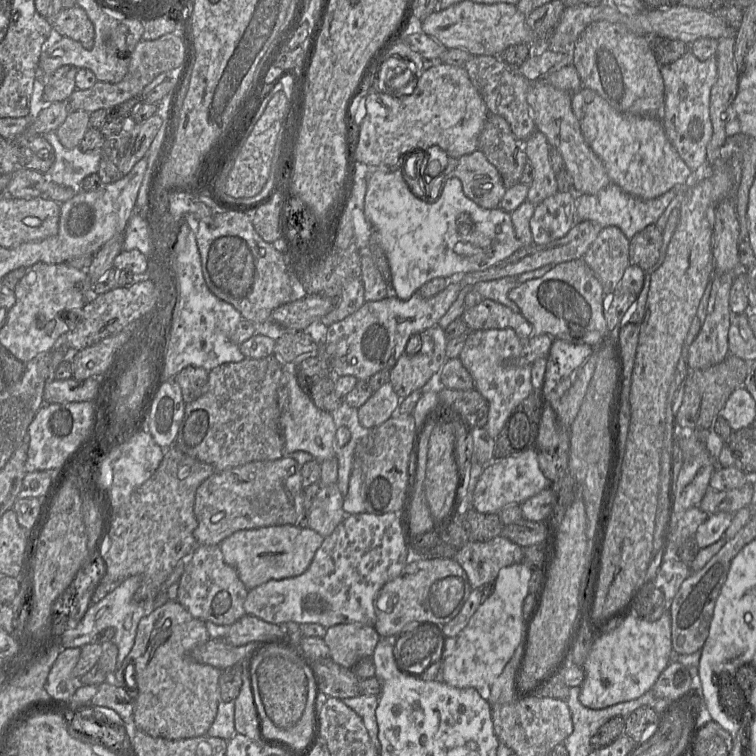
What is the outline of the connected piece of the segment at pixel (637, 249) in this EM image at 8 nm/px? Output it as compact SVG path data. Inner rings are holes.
M655 224L648 225L636 233L629 243L629 259L632 265L643 270L651 268L659 259L663 242L663 231Z

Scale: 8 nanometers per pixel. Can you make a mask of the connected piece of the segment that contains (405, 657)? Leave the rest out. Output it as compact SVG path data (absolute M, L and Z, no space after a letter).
M420 622L403 629L393 638L393 655L398 668L421 675L431 664L443 660L446 637L441 626Z

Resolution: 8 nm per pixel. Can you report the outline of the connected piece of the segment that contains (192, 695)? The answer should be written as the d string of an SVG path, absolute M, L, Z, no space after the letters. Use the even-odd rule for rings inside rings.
M169 600L140 620L130 653L110 679L117 686L124 688L132 699L133 719L138 730L166 740L206 735L222 702L218 683L220 670L195 662L191 658L191 651L209 639L205 622L193 617L178 601Z

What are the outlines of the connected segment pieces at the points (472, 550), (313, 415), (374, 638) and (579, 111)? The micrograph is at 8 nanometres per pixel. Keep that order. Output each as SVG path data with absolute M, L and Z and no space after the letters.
M503 536L488 541L469 541L455 554L455 561L463 568L472 589L492 585L500 569L524 559L523 547Z
M284 365L284 372L278 389L278 406L280 409L280 427L284 438L286 454L304 451L319 462L335 458L337 444L336 423L330 413L319 409L309 394L300 386L300 374L296 365Z
M344 623L327 628L323 640L329 648L330 659L351 669L361 659L371 657L380 638L372 625Z
M587 87L574 92L571 103L585 140L603 162L611 184L644 200L659 197L674 187L687 184L692 170L669 140L661 119L622 113Z

